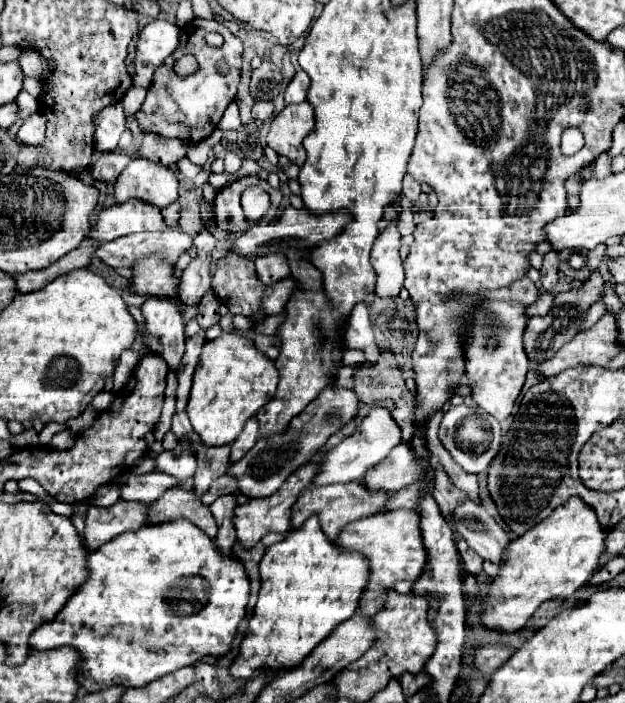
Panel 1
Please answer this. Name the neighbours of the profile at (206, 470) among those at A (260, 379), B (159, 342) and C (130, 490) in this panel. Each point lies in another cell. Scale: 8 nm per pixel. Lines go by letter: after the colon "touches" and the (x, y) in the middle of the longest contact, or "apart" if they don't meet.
A: touches (212, 445)
B: apart
C: apart

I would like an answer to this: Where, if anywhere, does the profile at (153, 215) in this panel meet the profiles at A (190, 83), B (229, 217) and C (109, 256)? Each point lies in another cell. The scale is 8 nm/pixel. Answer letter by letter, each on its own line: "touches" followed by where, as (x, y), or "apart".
A: apart
B: apart
C: touches (132, 233)

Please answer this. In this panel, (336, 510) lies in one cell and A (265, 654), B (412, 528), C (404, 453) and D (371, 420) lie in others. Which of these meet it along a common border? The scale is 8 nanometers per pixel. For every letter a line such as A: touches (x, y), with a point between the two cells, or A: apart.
A: touches (319, 525)
B: touches (354, 522)
C: touches (374, 489)
D: touches (337, 483)

